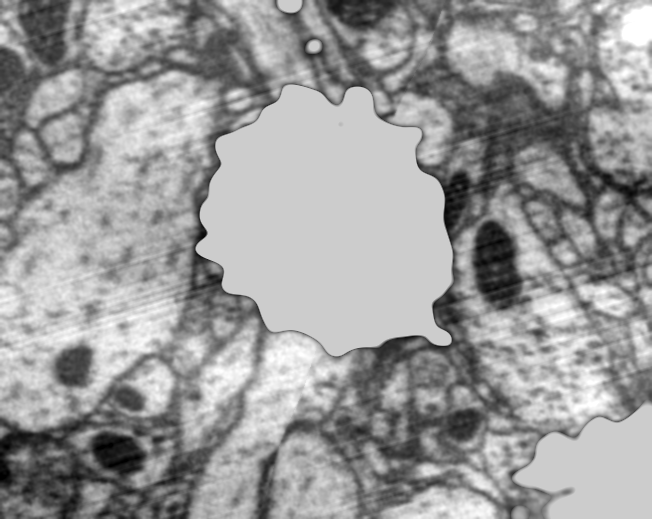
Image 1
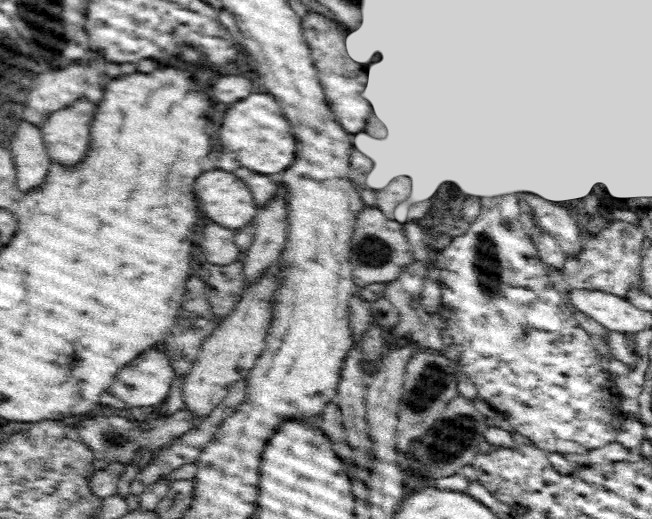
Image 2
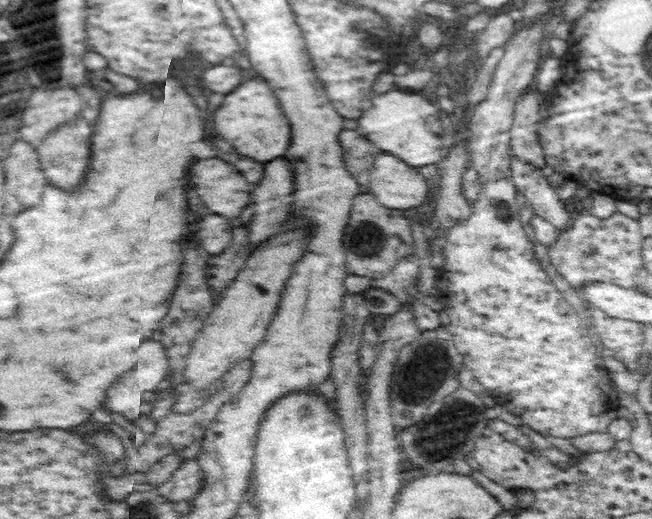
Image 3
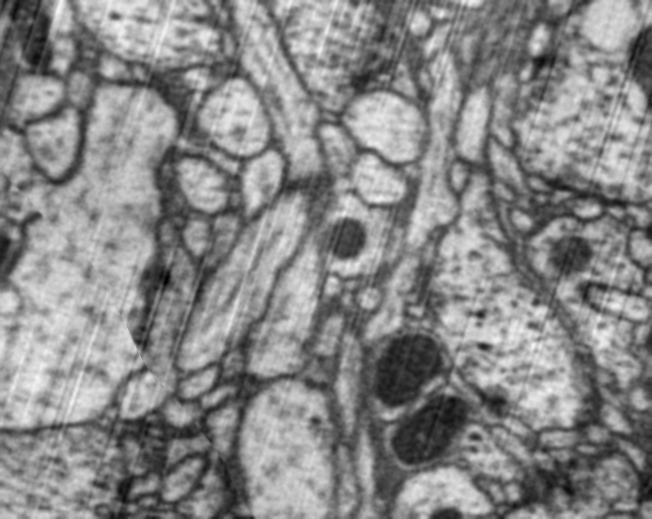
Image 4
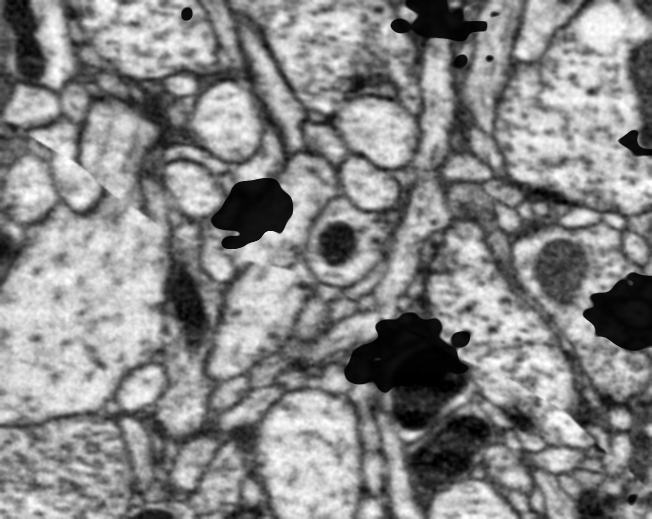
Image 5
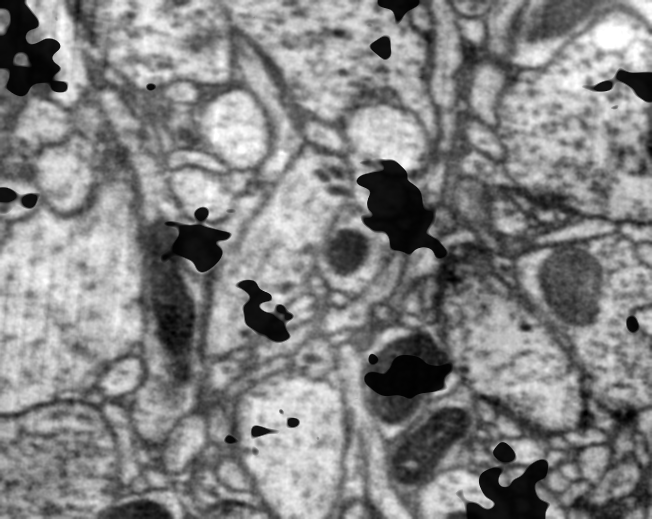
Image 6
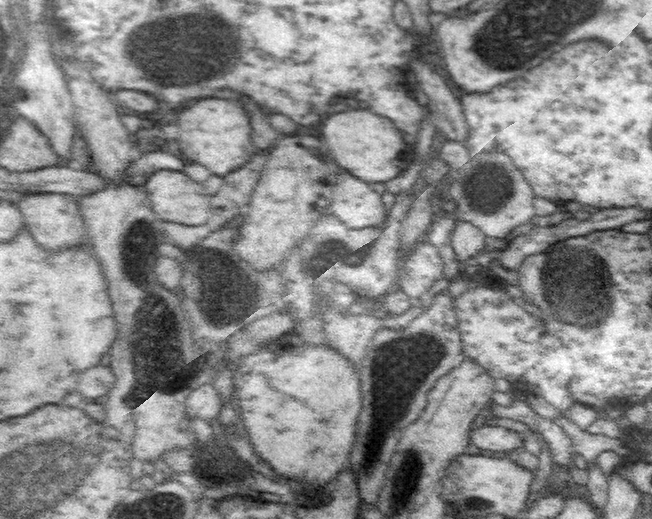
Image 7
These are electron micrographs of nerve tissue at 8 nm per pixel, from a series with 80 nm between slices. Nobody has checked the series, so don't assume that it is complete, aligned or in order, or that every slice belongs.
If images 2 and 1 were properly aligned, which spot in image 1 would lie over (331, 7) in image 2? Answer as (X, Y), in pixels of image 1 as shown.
(327, 18)

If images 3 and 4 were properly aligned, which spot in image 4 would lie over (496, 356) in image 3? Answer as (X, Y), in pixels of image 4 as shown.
(484, 354)

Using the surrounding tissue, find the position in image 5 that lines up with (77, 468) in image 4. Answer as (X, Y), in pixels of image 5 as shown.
(80, 463)

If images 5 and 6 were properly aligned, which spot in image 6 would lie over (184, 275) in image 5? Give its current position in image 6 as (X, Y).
(170, 267)

